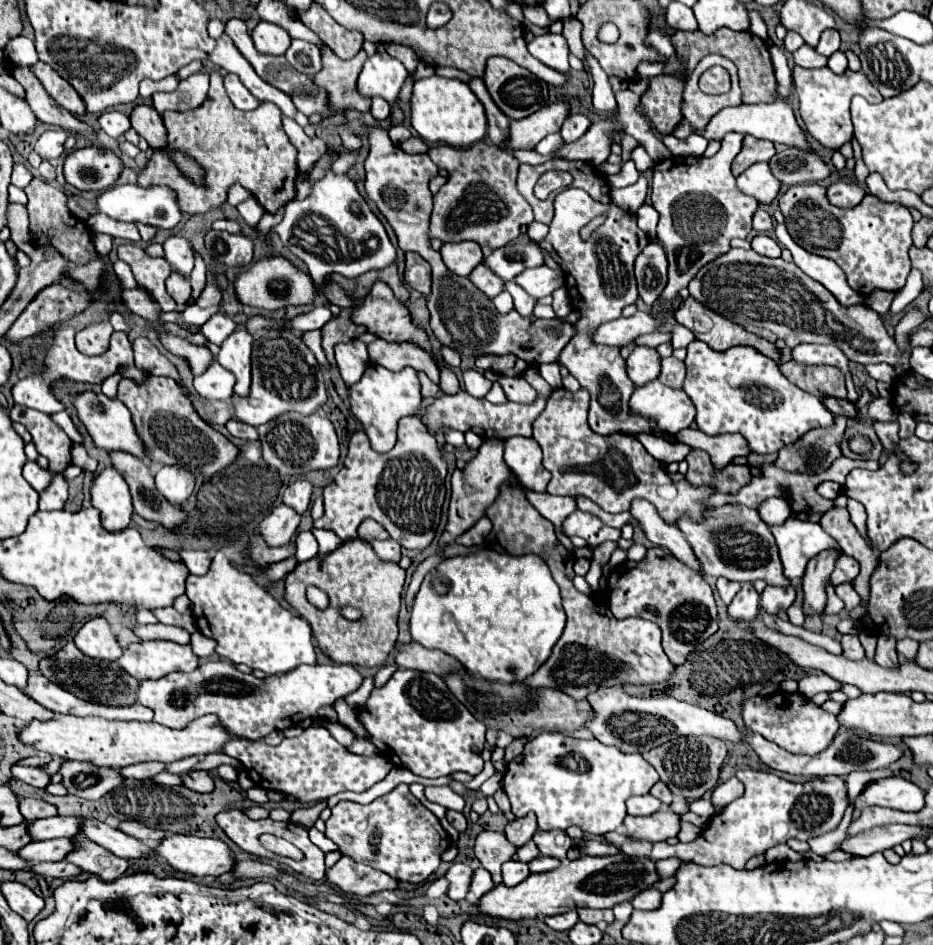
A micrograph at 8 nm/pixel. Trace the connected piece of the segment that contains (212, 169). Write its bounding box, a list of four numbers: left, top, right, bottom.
[138,75,298,213]

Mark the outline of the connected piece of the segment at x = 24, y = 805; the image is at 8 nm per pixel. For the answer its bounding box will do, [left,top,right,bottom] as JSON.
[20,799,56,821]

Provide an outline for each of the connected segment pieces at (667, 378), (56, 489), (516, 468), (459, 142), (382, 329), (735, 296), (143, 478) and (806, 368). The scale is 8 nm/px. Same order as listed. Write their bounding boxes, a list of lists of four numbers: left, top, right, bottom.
[[658,357,686,389],[40,475,68,509],[504,437,550,491],[410,75,488,147],[352,281,430,351],[688,249,908,373],[110,451,182,527],[780,361,846,399]]

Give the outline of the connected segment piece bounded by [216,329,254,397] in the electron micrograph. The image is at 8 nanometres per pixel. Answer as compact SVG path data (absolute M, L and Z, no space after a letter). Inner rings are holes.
M236 329L220 345L220 353L216 355L218 363L236 377L236 385L234 385L234 395L236 397L248 397L248 393L250 393L252 341L254 341L254 335L246 333L244 329Z

